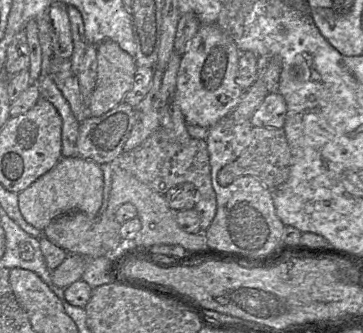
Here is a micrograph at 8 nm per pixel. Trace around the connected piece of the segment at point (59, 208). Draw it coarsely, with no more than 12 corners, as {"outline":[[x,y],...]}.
{"outline":[[62,157],[18,193],[24,219],[43,231],[74,212],[96,217],[100,164]]}

